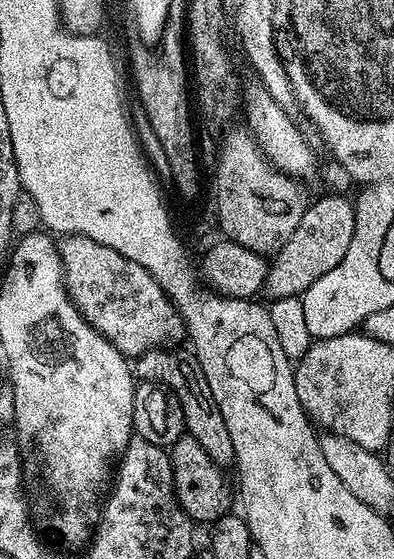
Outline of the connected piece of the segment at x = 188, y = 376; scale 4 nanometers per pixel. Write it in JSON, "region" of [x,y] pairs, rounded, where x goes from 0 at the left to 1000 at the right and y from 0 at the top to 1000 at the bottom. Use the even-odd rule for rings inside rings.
{"region":[[[467,621],[376,624],[343,640],[343,673],[355,682],[398,682],[404,689],[424,689],[462,728],[475,780],[503,785],[503,792],[513,792],[513,803],[533,814],[533,821],[543,821],[548,832],[586,834],[599,816],[584,771],[574,771],[574,750],[563,750],[563,735],[553,735],[553,721],[533,699],[533,685],[523,685],[523,671],[513,671],[503,642],[475,623],[462,623]]]}

